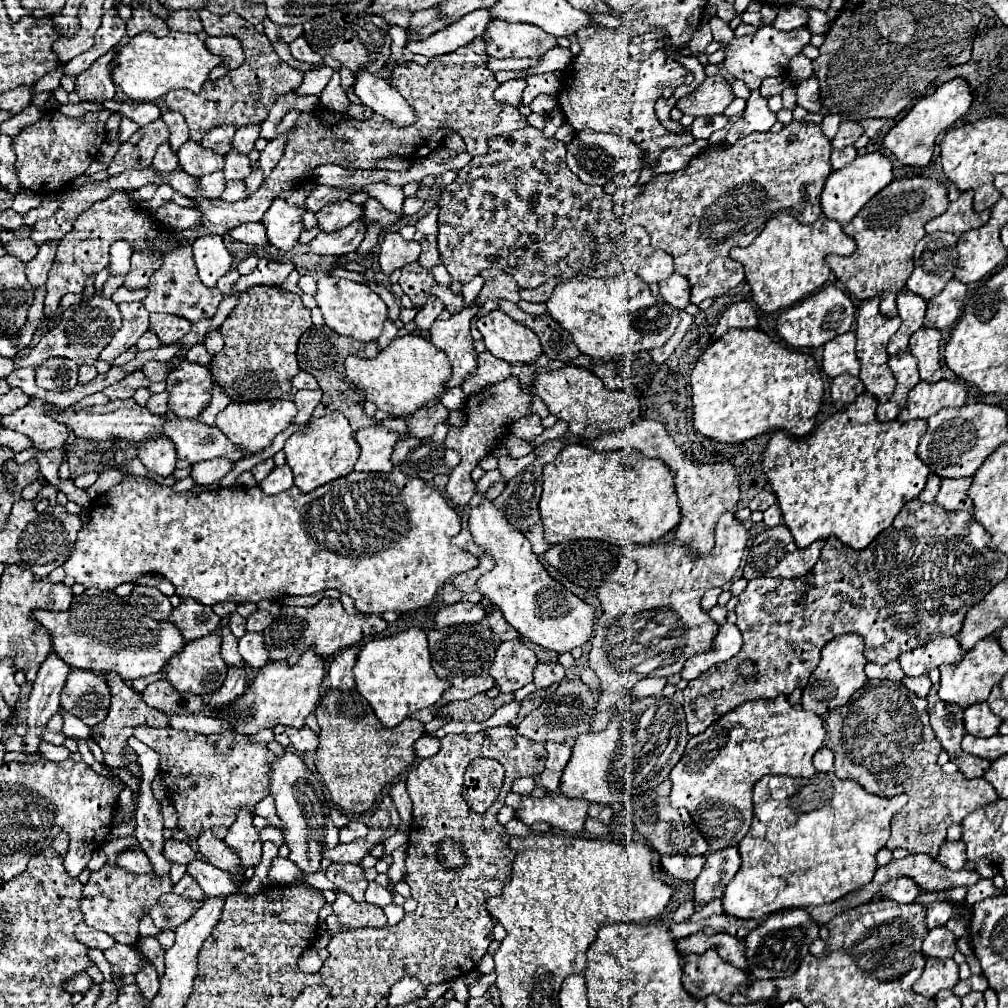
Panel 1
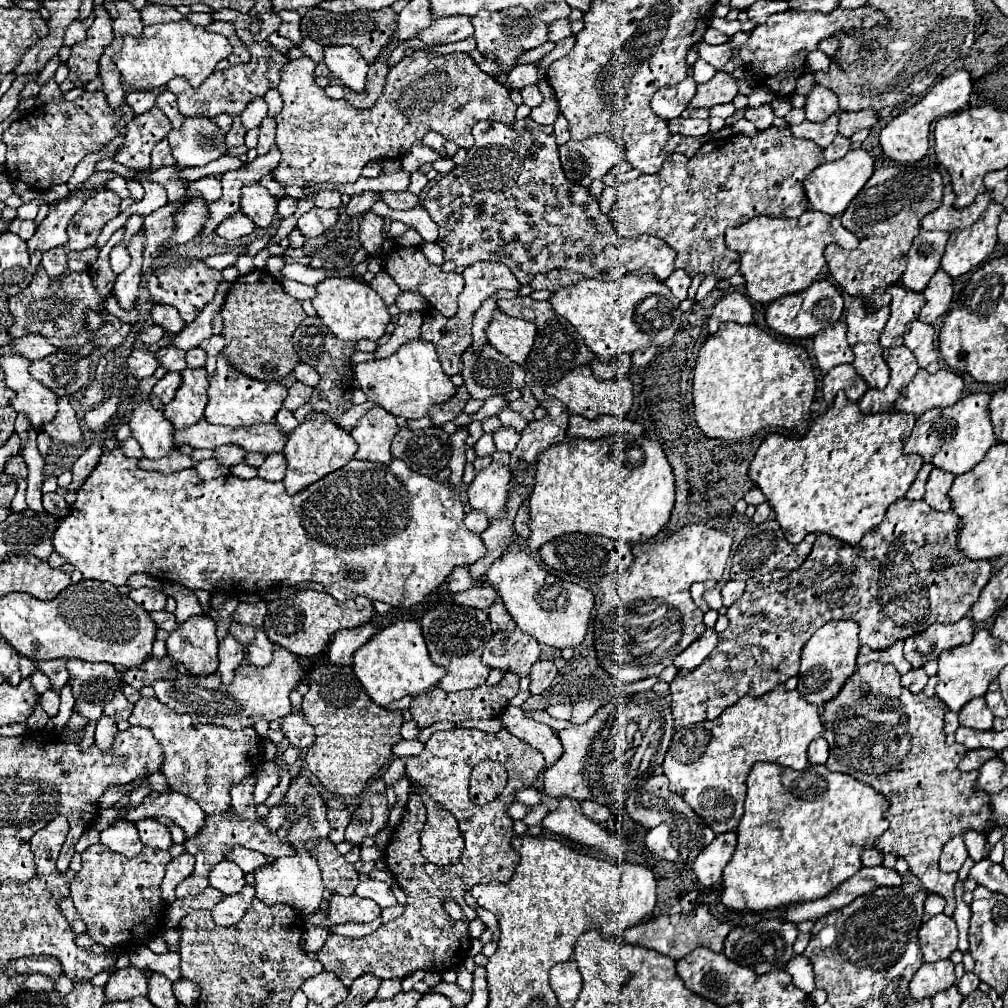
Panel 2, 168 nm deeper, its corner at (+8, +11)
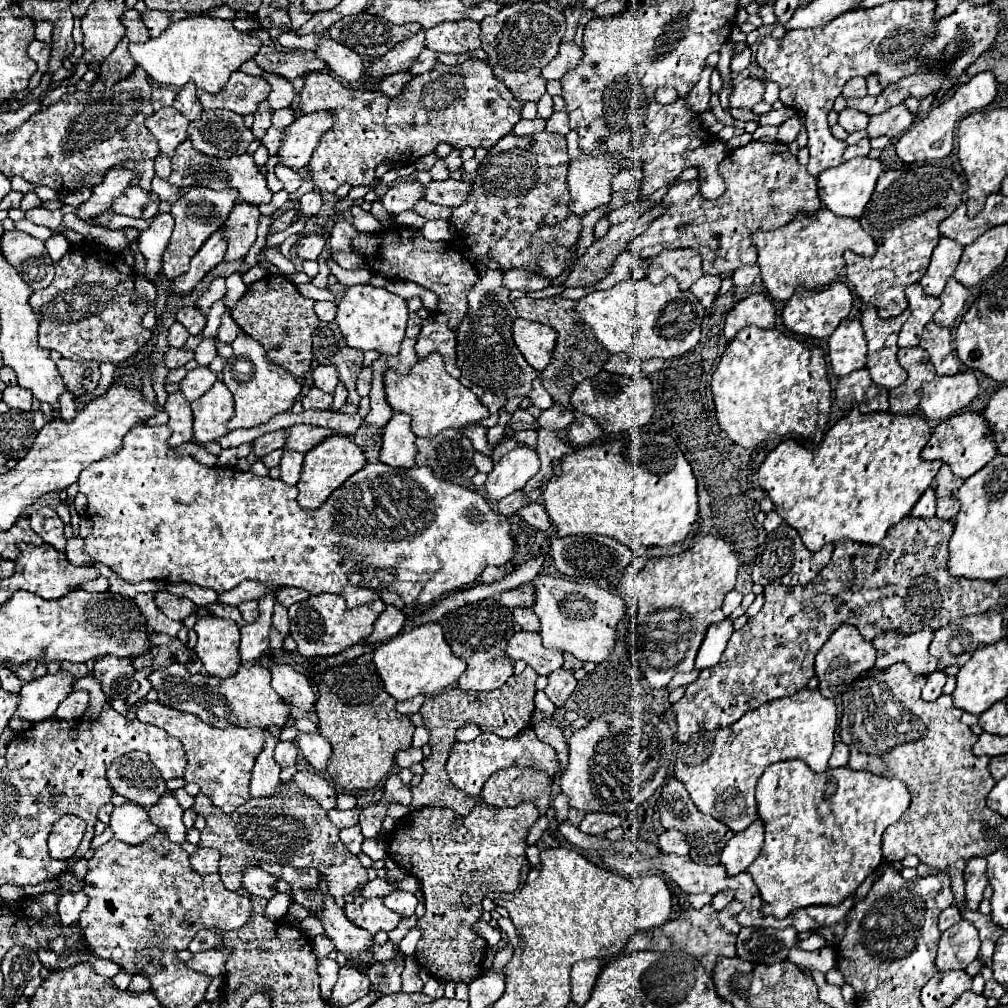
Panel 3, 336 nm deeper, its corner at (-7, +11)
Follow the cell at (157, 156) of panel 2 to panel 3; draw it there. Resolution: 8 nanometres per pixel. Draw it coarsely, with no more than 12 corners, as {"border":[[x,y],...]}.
{"border":[[185,139],[169,181],[177,187],[235,187],[251,205],[271,189],[253,155],[207,157]]}

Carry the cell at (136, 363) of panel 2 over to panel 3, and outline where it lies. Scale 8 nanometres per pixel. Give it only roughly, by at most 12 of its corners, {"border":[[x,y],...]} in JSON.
{"border":[[169,347],[163,355],[167,369],[183,367],[193,355],[185,349]]}

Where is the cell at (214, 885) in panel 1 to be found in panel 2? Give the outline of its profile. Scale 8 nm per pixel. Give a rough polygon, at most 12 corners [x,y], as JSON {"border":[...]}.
{"border":[[226,859],[210,873],[210,885],[226,895],[246,885],[242,869]]}

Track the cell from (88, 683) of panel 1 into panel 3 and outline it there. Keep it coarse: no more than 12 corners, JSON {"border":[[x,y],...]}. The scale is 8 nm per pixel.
{"border":[[99,657],[93,677],[109,703],[139,689],[131,659]]}

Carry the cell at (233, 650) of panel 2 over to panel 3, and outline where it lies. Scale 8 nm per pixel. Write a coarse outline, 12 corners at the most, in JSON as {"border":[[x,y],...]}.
{"border":[[275,595],[259,599],[259,619],[241,629],[241,661],[269,647]]}

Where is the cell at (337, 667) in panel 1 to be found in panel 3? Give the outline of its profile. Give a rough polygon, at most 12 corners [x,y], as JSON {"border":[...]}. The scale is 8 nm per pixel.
{"border":[[393,605],[375,621],[365,645],[379,645],[401,633],[405,615]]}

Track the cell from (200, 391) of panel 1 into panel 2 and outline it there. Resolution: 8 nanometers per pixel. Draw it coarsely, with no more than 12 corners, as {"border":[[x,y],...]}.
{"border":[[184,369],[176,397],[164,407],[174,429],[204,419],[206,369]]}

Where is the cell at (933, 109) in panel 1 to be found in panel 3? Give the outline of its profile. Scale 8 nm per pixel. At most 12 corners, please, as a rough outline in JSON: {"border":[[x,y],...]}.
{"border":[[977,73],[895,145],[905,163],[947,157],[955,123],[987,107],[995,75]]}

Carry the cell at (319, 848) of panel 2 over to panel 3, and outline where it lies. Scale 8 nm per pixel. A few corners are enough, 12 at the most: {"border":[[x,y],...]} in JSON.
{"border":[[289,781],[283,797],[233,813],[201,793],[199,845],[221,853],[239,891],[243,865],[313,867],[333,897],[369,881],[325,809]]}

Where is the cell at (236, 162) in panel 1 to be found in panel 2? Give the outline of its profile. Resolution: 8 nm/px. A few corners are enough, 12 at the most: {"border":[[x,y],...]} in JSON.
{"border":[[240,117],[226,133],[228,149],[244,145],[244,129]]}

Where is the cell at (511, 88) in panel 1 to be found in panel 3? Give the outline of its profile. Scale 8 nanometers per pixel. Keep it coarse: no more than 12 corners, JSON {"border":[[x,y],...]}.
{"border":[[563,43],[541,69],[541,77],[561,79],[583,57],[581,47]]}

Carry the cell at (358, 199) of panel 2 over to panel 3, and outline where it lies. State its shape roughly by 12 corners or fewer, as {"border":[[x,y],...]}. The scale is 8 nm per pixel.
{"border":[[401,181],[387,189],[381,203],[391,215],[413,209],[423,199],[419,181]]}

